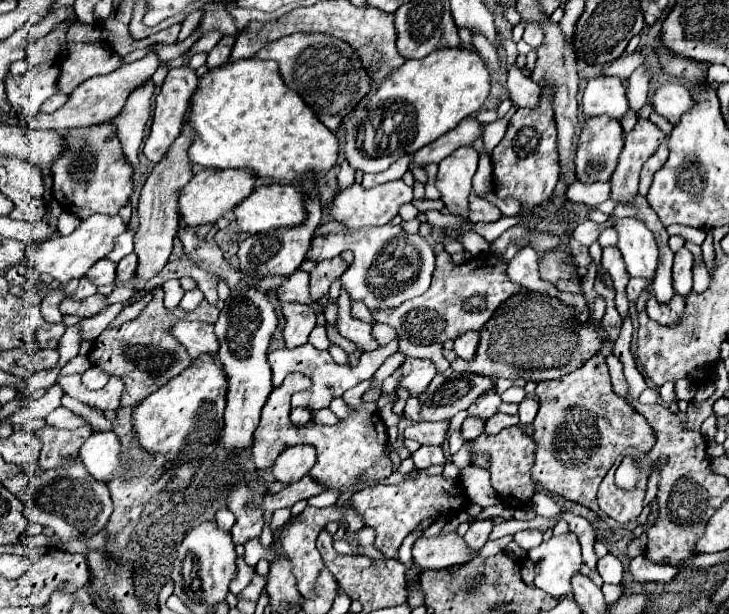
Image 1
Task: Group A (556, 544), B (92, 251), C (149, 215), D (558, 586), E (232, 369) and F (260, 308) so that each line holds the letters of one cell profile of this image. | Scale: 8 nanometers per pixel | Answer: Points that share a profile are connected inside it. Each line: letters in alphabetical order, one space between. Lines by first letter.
A D
B
C
E F

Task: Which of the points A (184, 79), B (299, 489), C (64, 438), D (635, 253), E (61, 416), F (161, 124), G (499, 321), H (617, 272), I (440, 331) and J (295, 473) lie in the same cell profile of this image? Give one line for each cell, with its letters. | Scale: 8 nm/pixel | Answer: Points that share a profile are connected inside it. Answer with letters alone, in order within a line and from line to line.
A F
B
C
D
E
G
H
I
J

